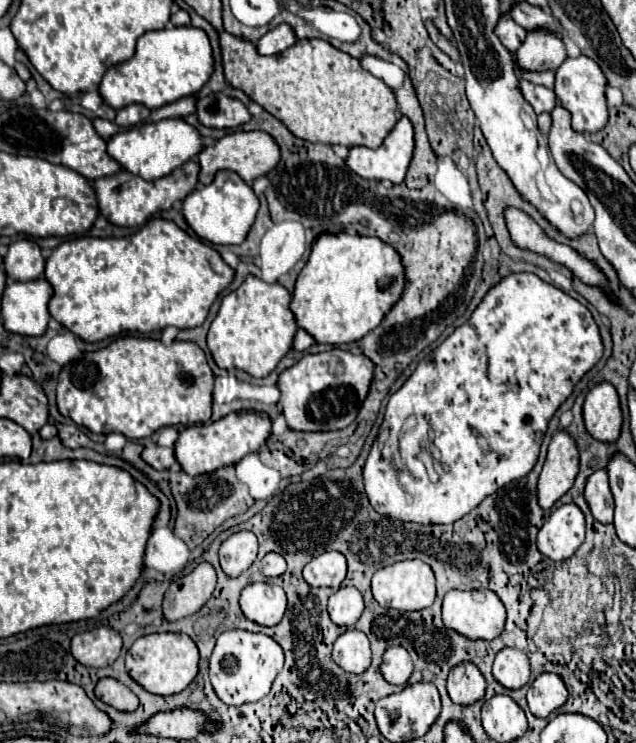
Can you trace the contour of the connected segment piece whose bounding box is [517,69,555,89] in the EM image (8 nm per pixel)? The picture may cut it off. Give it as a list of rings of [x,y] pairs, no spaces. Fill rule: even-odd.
[[[517,69],[517,75],[521,77],[521,79],[527,79],[527,81],[531,81],[531,83],[537,83],[537,85],[545,85],[545,87],[549,87],[549,89],[553,89],[553,85],[555,85],[555,73],[553,71],[541,71],[541,73],[529,73],[529,71],[521,71],[521,69]]]

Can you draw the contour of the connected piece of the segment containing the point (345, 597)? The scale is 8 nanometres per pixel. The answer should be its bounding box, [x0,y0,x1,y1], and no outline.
[329,587,363,627]

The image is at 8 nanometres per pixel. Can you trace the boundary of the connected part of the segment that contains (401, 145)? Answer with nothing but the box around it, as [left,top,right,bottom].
[345,117,415,183]

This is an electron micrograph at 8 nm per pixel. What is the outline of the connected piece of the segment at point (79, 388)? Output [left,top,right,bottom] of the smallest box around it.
[57,337,213,439]

